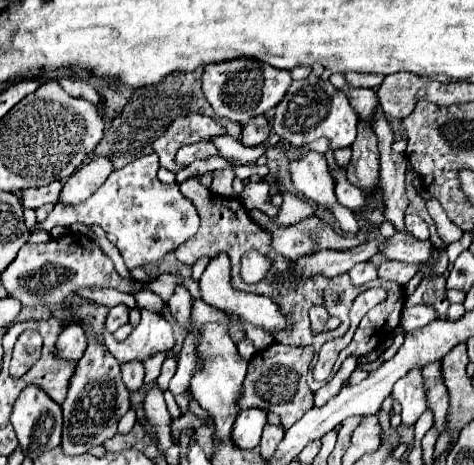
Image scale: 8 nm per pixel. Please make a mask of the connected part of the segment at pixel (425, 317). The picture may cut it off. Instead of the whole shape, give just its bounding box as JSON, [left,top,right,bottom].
[401,304,435,332]

